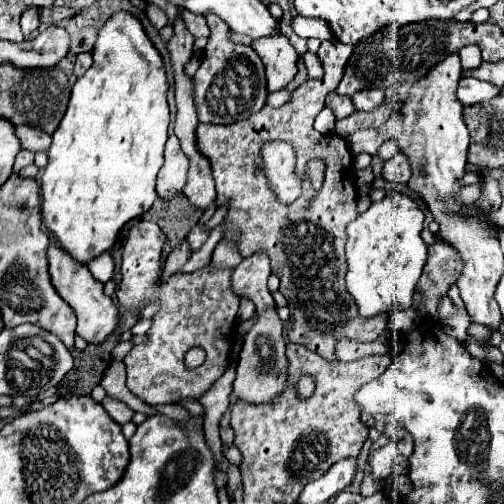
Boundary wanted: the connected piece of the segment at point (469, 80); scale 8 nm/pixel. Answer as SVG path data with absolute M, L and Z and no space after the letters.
M462 77L458 83L458 89L456 89L456 99L464 107L470 107L476 103L488 101L490 97L494 97L494 93L500 93L500 87L480 81L480 79L474 79L474 77Z

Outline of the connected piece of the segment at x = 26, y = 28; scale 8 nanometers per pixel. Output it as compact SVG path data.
M26 7L22 11L20 17L20 25L22 25L22 33L28 39L32 31L36 31L40 27L40 7Z

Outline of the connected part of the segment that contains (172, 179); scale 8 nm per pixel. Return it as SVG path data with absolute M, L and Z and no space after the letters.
M170 135L164 149L164 165L158 173L156 189L160 197L174 197L184 189L186 183L186 171L188 171L188 159L180 149L180 141L176 135Z

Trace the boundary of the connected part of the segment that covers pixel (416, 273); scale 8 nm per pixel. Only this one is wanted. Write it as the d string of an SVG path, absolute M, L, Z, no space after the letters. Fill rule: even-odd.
M390 191L382 201L374 201L368 211L360 213L348 225L346 285L350 287L350 293L354 295L354 299L358 303L358 311L364 317L372 317L382 311L390 313L390 311L412 307L412 293L416 289L418 277L420 277L422 267L426 265L426 257L428 257L428 245L420 237L422 229L424 229L424 211L410 195L400 193L400 191Z

